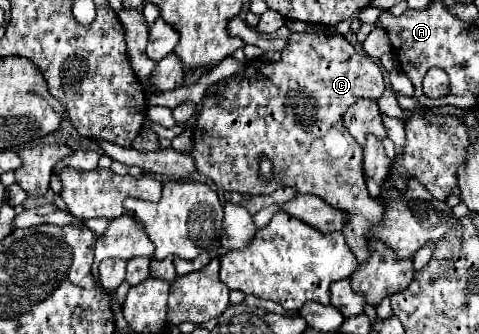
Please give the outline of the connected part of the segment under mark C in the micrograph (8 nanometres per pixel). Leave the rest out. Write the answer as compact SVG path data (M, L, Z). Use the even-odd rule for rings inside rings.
M293 34L289 36L289 48L281 52L281 62L271 64L263 58L249 60L241 74L235 74L219 82L217 96L203 100L199 120L193 128L193 160L197 170L209 176L219 188L245 194L271 194L281 186L291 186L301 194L315 194L339 210L351 214L347 230L343 230L349 248L359 264L369 258L369 242L377 238L377 228L383 220L383 206L367 194L363 174L363 150L347 134L343 126L343 114L359 98L377 100L385 90L385 82L379 64L355 52L355 48L343 36L327 34ZM265 154L273 162L271 182L259 178L259 156Z

